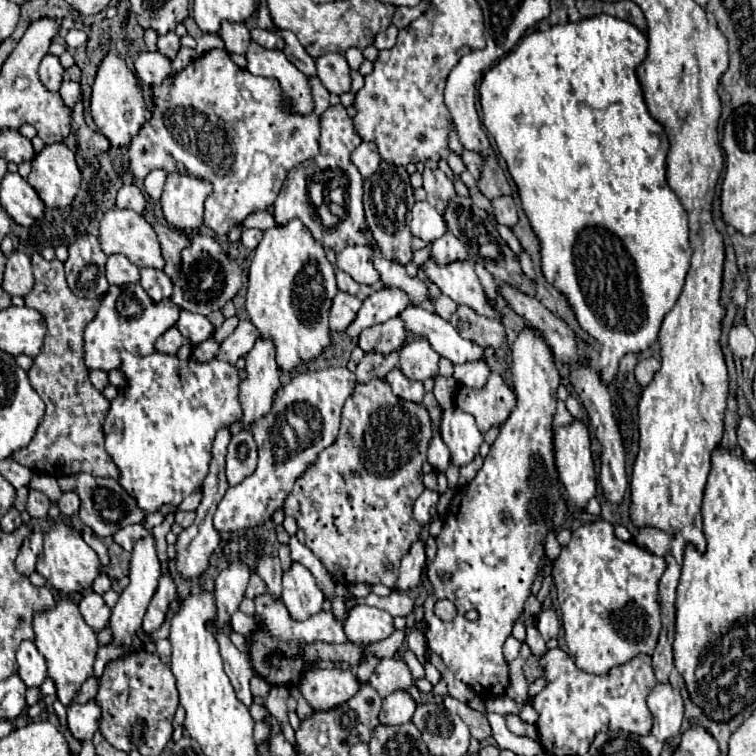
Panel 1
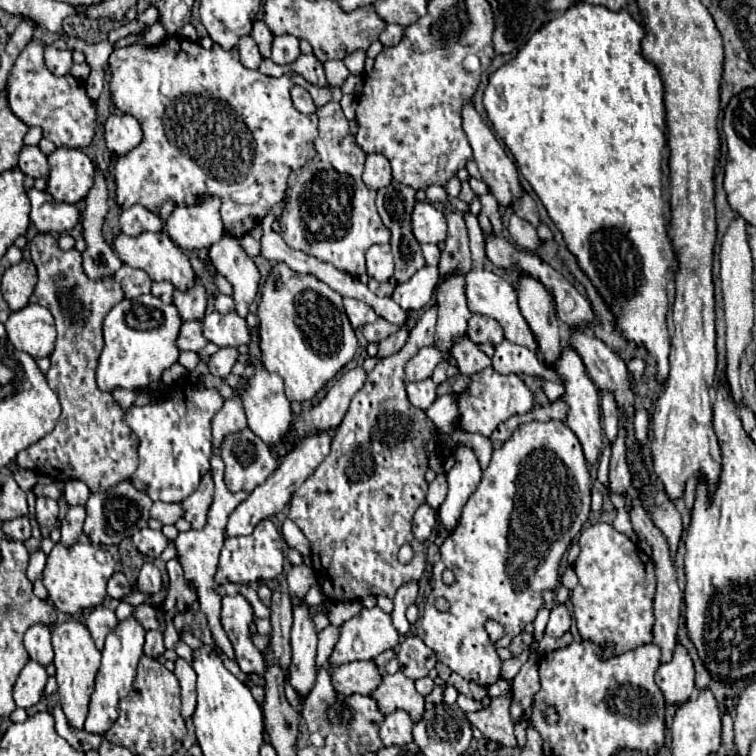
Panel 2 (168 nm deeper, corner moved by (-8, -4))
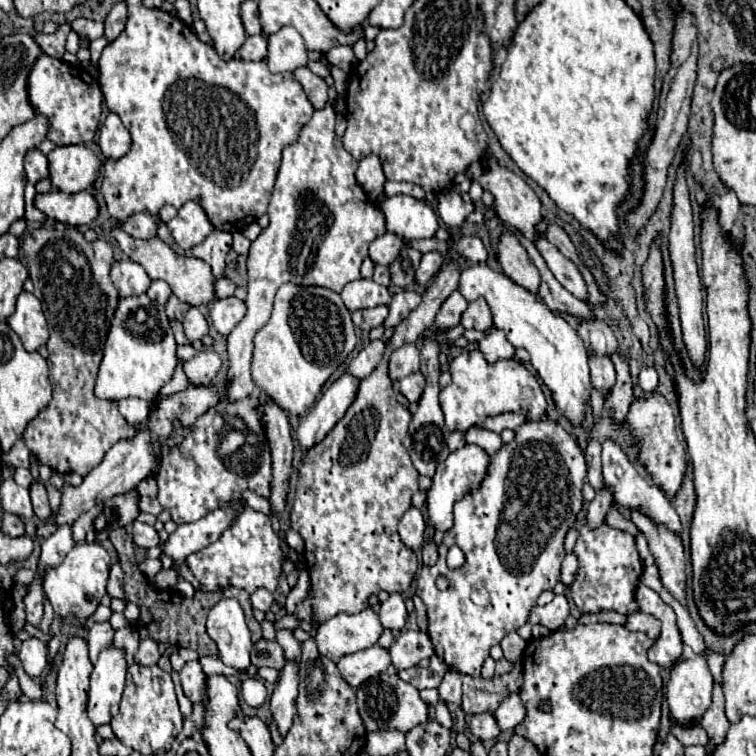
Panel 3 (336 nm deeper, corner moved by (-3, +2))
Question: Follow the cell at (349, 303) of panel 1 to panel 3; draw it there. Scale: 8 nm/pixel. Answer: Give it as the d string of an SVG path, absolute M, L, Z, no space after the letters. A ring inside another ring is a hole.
M357 279L345 285L341 291L341 299L345 307L353 313L359 309L371 309L377 305L389 305L389 289L375 283L373 279Z

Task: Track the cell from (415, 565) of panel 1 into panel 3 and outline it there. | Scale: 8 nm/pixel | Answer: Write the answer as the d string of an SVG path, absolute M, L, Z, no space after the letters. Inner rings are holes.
M391 593L389 599L385 603L381 603L381 611L379 611L381 623L385 629L391 631L401 631L405 621L407 621L407 611L405 611L405 601L401 597L401 593Z

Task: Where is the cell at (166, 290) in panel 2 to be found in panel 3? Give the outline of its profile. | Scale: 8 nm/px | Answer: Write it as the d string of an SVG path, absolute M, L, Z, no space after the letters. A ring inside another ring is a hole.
M151 281L151 287L147 289L147 295L149 295L151 301L167 303L167 299L171 295L171 287L165 281Z

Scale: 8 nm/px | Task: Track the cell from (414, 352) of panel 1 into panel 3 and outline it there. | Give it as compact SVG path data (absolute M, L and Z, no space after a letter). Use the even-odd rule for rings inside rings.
M403 345L397 351L393 351L389 361L391 379L399 381L415 371L419 371L419 349L415 345Z

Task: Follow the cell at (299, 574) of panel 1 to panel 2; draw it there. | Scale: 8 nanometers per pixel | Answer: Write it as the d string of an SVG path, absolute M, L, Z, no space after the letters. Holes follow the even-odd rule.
M294 597L294 625L292 625L292 665L290 665L290 685L298 693L298 699L304 697L314 687L316 679L316 631L310 617L310 609L300 603L302 599Z

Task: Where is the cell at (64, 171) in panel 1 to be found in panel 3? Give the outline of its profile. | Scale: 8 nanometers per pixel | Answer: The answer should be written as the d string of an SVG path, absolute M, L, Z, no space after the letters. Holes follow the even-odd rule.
M85 145L55 147L49 155L49 173L55 189L63 193L79 193L97 179L101 161Z

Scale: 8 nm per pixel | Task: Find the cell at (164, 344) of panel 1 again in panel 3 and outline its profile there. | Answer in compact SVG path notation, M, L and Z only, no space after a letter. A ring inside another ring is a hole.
M191 307L183 319L183 331L185 337L193 343L193 341L201 341L207 333L209 333L209 325L207 319L201 315L201 311L197 307Z

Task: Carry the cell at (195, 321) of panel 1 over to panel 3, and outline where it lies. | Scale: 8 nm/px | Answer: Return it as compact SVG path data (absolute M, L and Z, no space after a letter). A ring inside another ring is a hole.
M237 297L217 299L209 307L211 327L223 337L229 337L229 333L241 323L243 317L245 317L245 303L239 301Z

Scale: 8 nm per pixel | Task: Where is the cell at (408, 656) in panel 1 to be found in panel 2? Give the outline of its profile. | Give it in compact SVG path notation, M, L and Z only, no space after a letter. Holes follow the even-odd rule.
M408 635L402 641L396 659L400 663L400 671L410 679L426 677L428 671L436 665L434 651L426 647L426 643L422 643L422 639L416 635Z

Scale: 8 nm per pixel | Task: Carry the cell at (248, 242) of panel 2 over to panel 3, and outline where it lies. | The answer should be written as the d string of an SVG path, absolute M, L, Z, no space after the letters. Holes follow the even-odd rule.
M239 231L233 233L233 251L237 255L247 255L249 247L251 247L251 241L243 233L239 233Z

